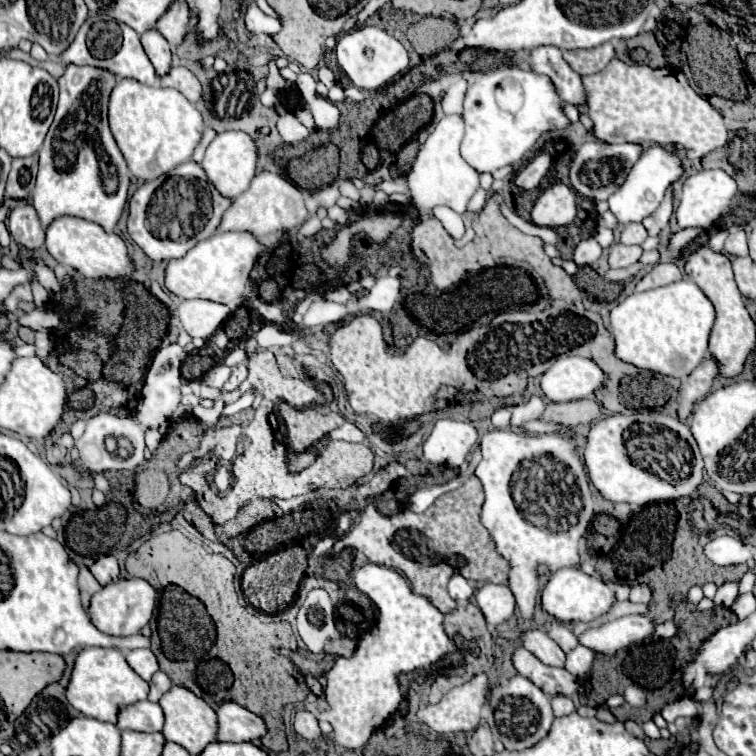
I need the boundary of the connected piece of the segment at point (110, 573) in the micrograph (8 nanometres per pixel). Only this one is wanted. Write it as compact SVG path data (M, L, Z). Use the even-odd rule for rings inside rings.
M110 554L100 556L100 558L90 566L90 570L92 570L94 578L96 578L102 586L106 586L108 582L114 582L114 580L118 578L118 574L120 574L120 566L118 566L116 558L110 556Z

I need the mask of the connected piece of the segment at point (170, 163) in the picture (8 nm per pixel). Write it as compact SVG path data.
M122 78L114 86L108 120L116 144L138 180L154 180L190 160L204 132L202 114L178 90L146 86L132 78Z

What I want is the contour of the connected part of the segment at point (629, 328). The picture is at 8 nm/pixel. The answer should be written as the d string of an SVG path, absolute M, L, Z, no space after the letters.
M688 278L668 286L630 294L610 312L612 334L616 340L614 354L636 368L652 370L662 376L688 376L708 352L708 336L714 324L714 306L704 292Z

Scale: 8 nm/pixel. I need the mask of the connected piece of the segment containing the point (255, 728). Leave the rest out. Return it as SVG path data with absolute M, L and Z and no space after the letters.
M226 702L216 710L218 742L250 742L266 734L266 724L260 716L242 708L236 702Z

